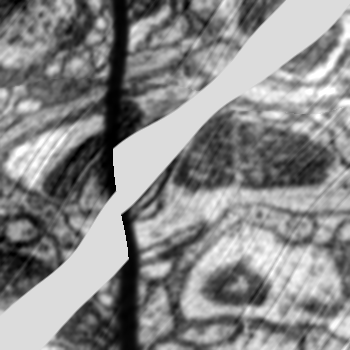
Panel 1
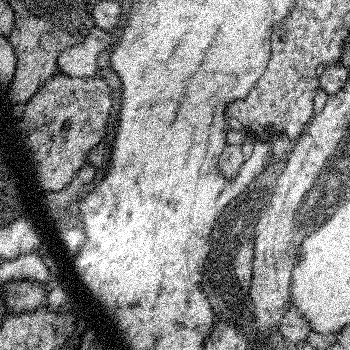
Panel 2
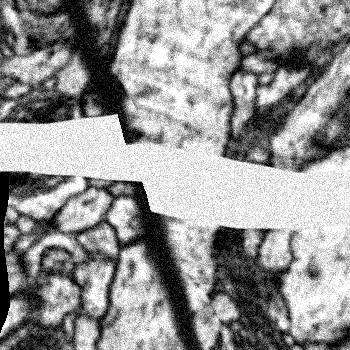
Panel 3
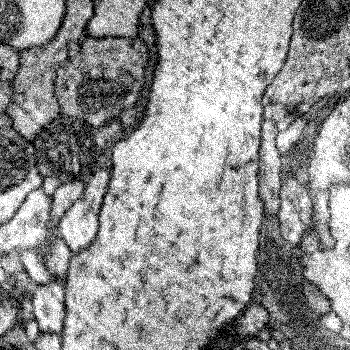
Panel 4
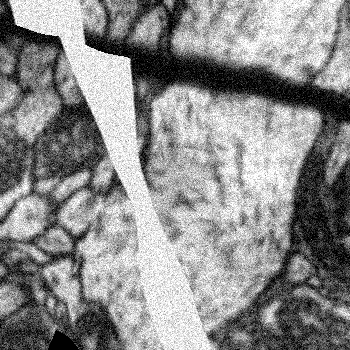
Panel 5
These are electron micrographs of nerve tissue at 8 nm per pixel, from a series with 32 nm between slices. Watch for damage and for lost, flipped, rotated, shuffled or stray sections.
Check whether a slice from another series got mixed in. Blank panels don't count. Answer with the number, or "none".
1

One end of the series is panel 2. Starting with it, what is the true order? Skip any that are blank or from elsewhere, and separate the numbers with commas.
2, 3, 5, 4

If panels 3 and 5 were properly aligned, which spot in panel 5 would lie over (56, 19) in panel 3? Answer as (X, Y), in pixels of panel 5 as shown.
(10, 43)

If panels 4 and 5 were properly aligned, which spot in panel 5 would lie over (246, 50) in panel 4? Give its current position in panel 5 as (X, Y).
(280, 52)

